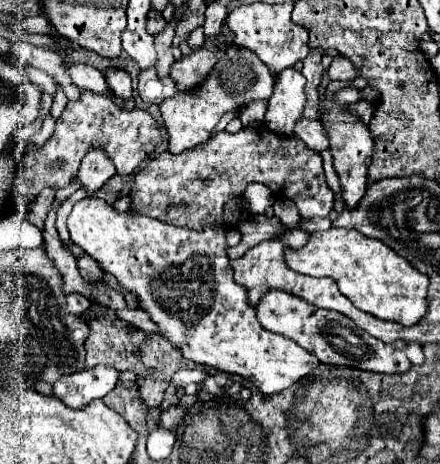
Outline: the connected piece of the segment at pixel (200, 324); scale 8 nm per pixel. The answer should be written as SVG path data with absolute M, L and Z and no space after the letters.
M83 198L77 202L67 218L67 228L73 244L97 260L103 272L115 276L125 292L135 294L137 308L149 314L149 318L157 324L159 334L165 336L183 354L183 358L227 374L239 374L251 380L263 394L277 394L309 376L319 366L317 356L303 350L295 340L259 326L255 310L245 302L245 288L233 282L233 270L229 268L225 252L225 230L217 230L217 226L207 226L203 232L177 228L153 218L115 212L113 206L99 198Z

